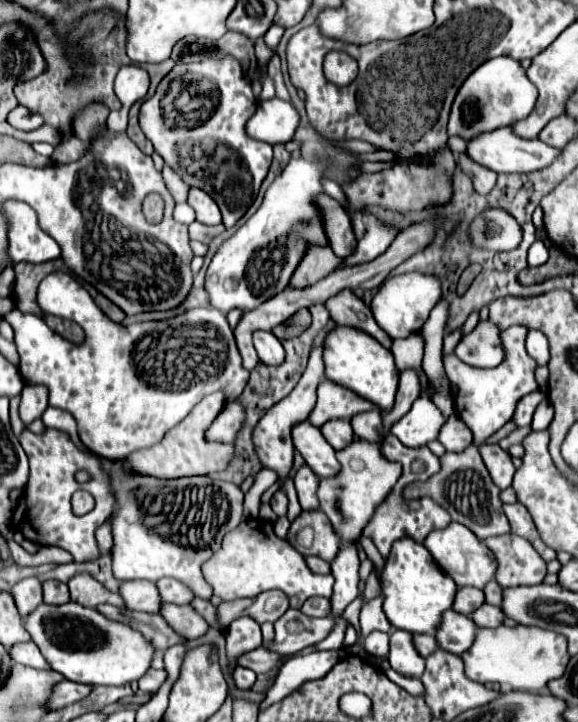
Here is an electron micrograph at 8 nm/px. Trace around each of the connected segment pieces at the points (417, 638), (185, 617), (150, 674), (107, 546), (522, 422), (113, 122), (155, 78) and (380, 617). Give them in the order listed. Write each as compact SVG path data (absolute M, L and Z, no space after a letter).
M413 634L413 644L417 648L417 652L425 658L427 654L431 654L433 650L437 650L437 640L433 634Z
M161 602L163 606L159 606L159 616L165 618L165 622L183 638L199 638L207 632L207 622L203 616L195 614L195 610L191 610L191 606L179 606L179 604L167 604Z
M149 668L149 670L139 678L139 690L145 692L145 694L157 692L165 680L167 680L167 672L165 672L165 670Z
M109 520L97 530L97 542L99 542L99 548L101 548L101 554L109 554L111 550L111 528L109 528Z
M535 390L531 394L527 394L525 398L519 400L517 408L515 408L515 414L513 414L513 422L517 426L531 426L531 416L535 412L535 408L541 404L545 396L541 394L541 390Z
M121 108L121 110L113 110L107 118L107 126L115 132L123 132L127 130L127 110Z
M167 58L165 62L161 62L161 64L141 64L141 66L145 66L145 70L149 72L149 76L151 76L151 86L149 86L149 94L147 96L151 96L153 92L155 92L155 88L157 88L157 84L161 82L161 78L173 68L173 60L171 58Z
M375 598L371 602L365 602L361 608L361 616L359 616L359 624L361 624L361 634L367 636L373 630L381 630L381 632L389 632L391 624L387 620L387 616L381 610L381 602L383 598Z

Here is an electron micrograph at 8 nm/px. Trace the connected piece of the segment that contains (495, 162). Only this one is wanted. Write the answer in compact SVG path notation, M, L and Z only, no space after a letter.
M501 128L501 130L481 132L475 138L471 138L467 142L467 154L475 162L487 166L489 170L509 174L509 172L531 172L531 170L539 170L543 166L549 166L553 162L555 154L559 154L559 150L551 148L551 146L547 146L543 142L539 142L537 138L533 138L533 140L519 138L519 136L515 136L511 132L511 128Z

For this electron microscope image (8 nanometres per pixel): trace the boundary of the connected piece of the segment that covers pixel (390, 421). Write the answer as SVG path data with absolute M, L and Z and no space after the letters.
M403 370L401 378L399 378L399 388L397 388L397 396L395 396L393 408L391 410L381 410L383 436L387 436L391 426L409 412L411 404L419 398L419 394L421 394L421 382L419 382L417 372L415 370Z

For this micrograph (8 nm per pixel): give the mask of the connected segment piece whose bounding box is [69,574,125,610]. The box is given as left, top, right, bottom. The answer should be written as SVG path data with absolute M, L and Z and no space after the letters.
M77 574L69 580L69 590L73 594L73 602L79 602L81 606L87 608L97 608L99 604L111 604L117 608L125 608L125 602L119 594L109 592L105 586L99 586L95 578L89 574Z

